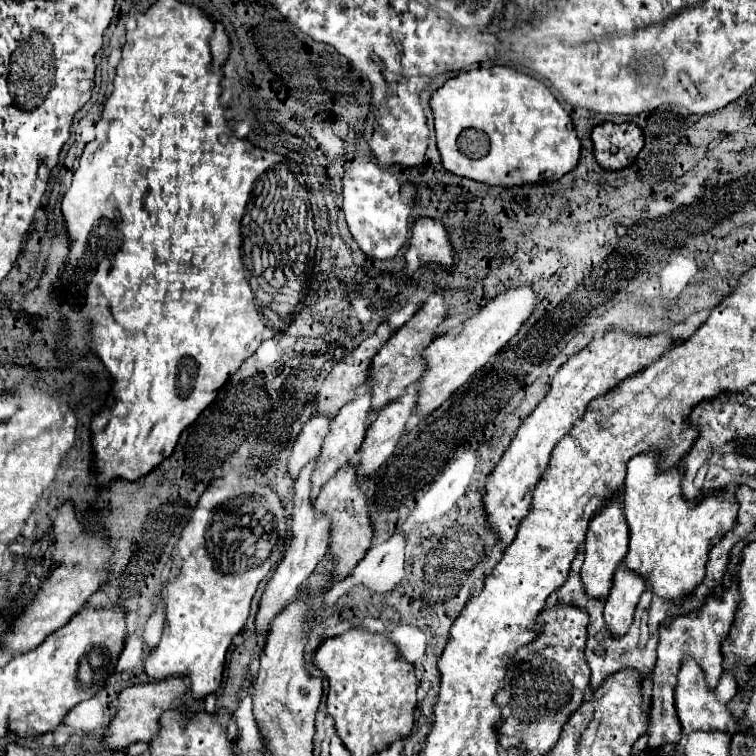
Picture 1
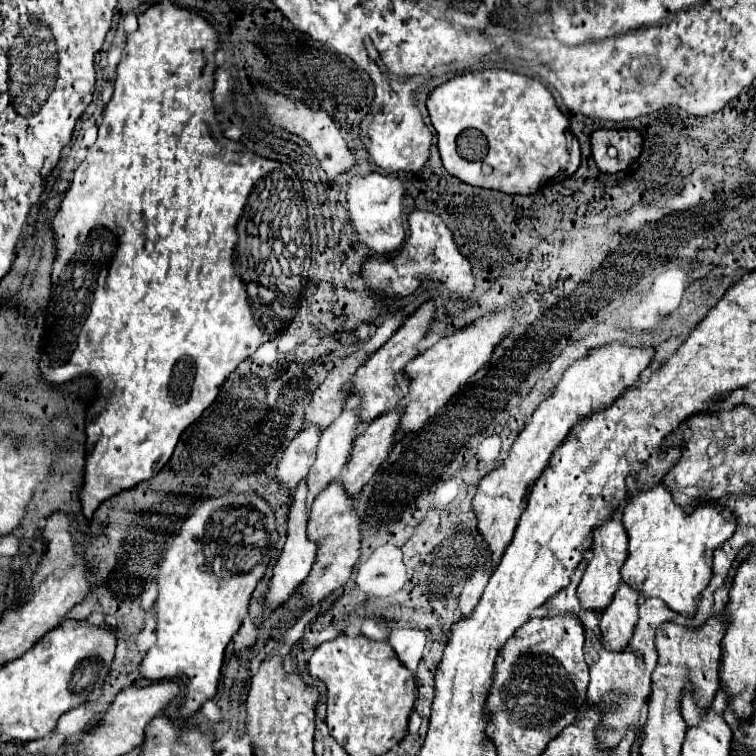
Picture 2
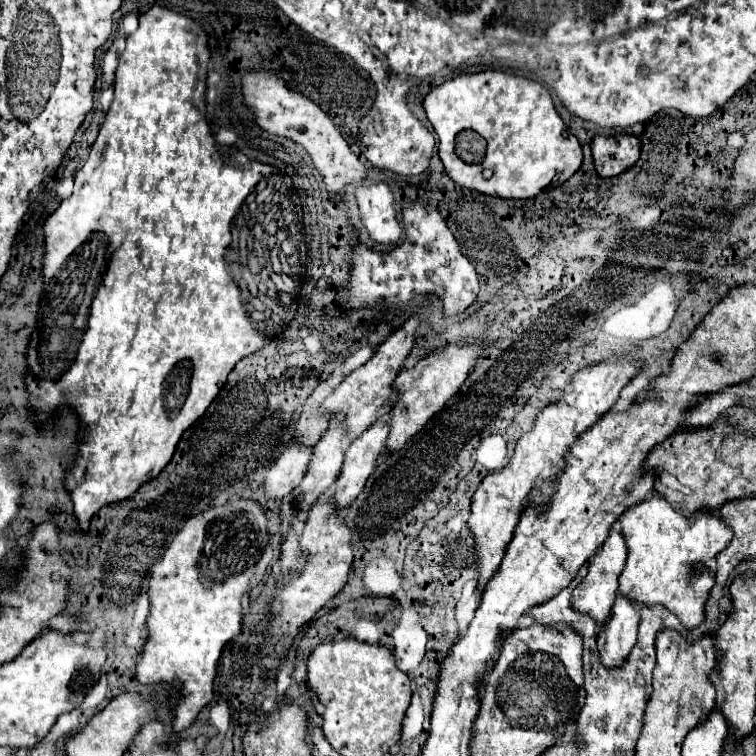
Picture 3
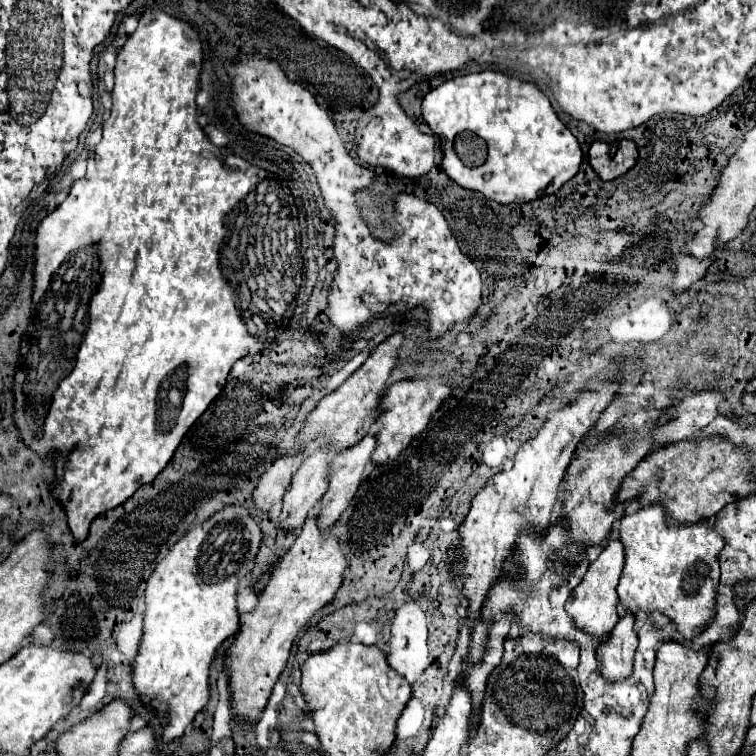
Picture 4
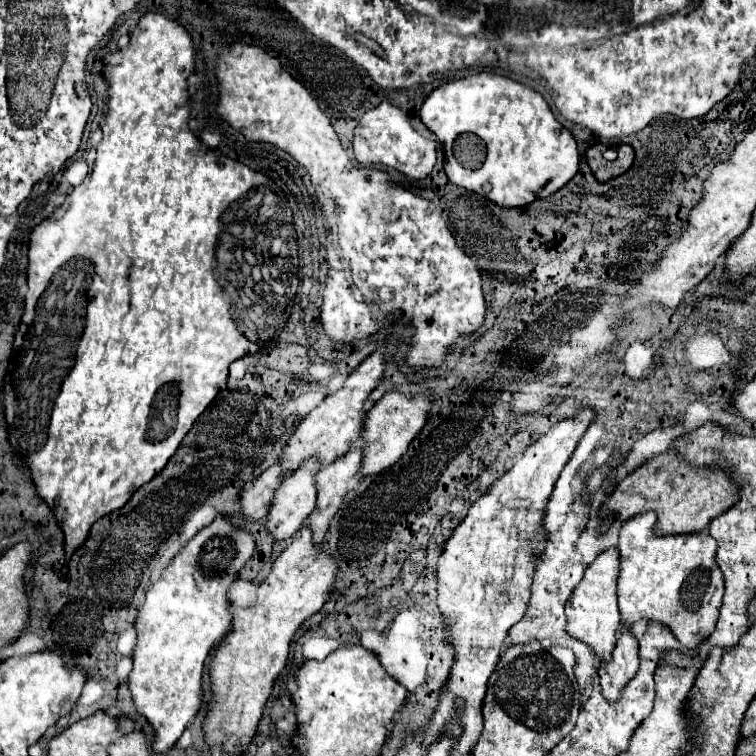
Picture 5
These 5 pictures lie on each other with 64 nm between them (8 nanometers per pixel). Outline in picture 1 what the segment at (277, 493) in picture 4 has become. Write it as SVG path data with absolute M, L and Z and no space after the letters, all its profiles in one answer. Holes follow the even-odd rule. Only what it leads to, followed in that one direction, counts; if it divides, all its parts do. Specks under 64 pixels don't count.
M316 416L304 424L300 436L296 438L296 442L292 446L292 454L290 454L288 466L286 466L286 472L292 480L298 478L300 470L310 460L318 458L322 440L328 434L328 430L330 430L330 418L326 418L326 416Z

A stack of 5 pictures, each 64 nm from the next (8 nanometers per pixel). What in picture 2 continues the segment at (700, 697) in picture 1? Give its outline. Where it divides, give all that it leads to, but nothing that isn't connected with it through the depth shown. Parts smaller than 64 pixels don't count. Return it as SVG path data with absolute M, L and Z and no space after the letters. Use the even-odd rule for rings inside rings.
M684 692L684 698L682 698L682 714L684 714L684 720L688 722L688 726L696 726L702 716L706 714L706 710L700 710L694 700L692 700L692 692Z

